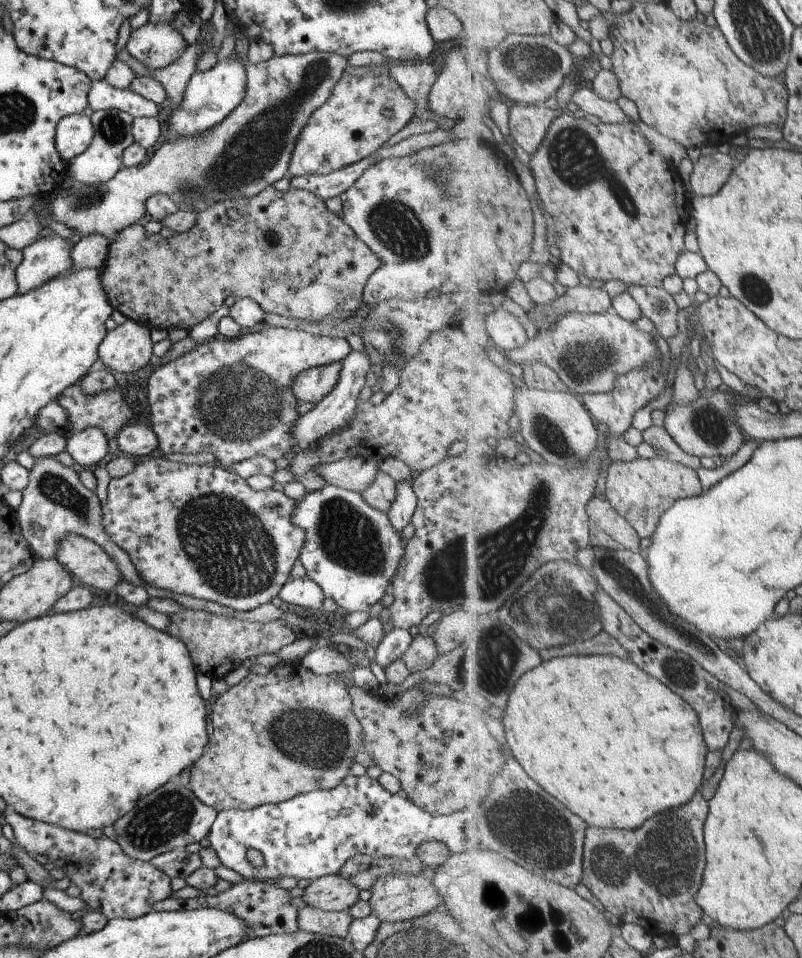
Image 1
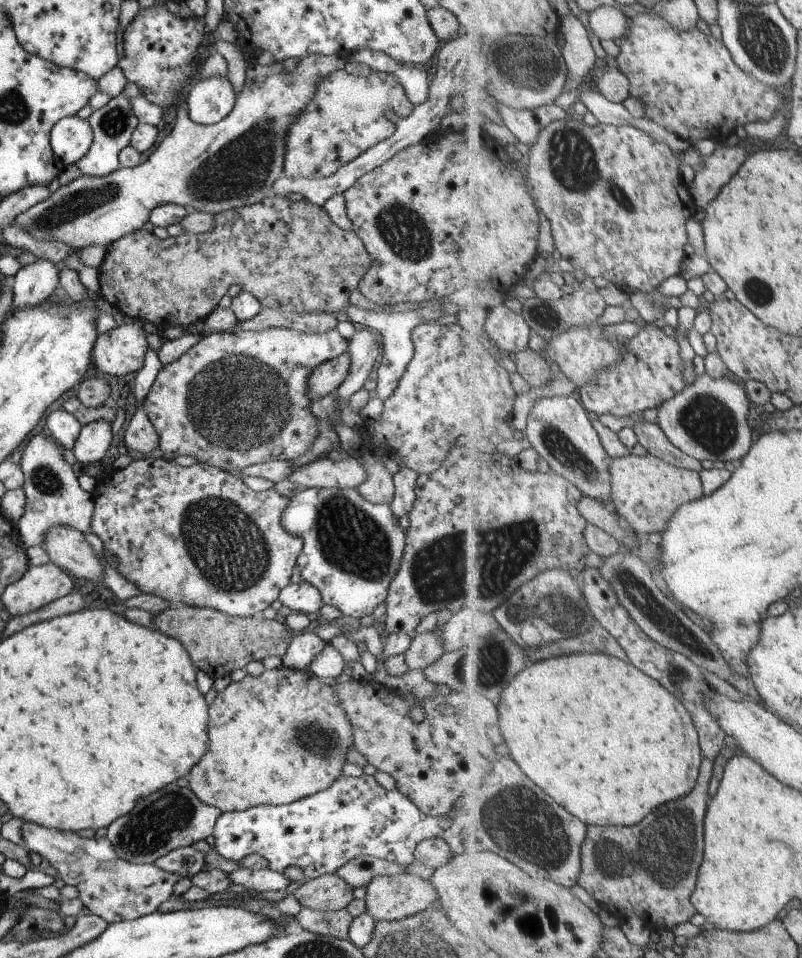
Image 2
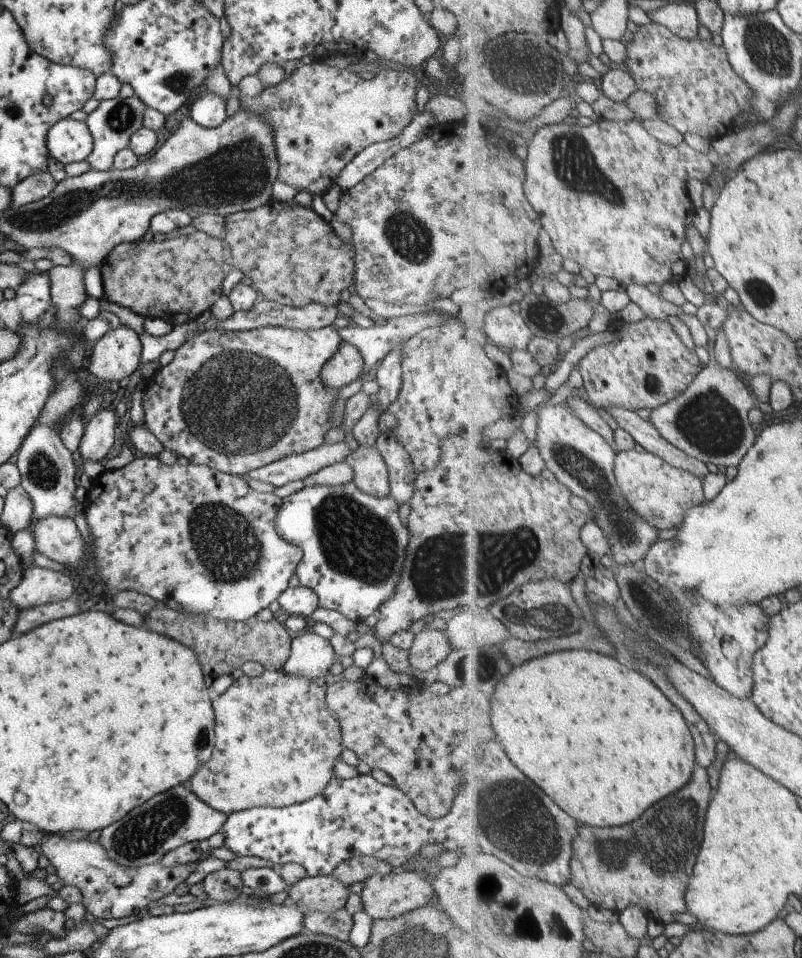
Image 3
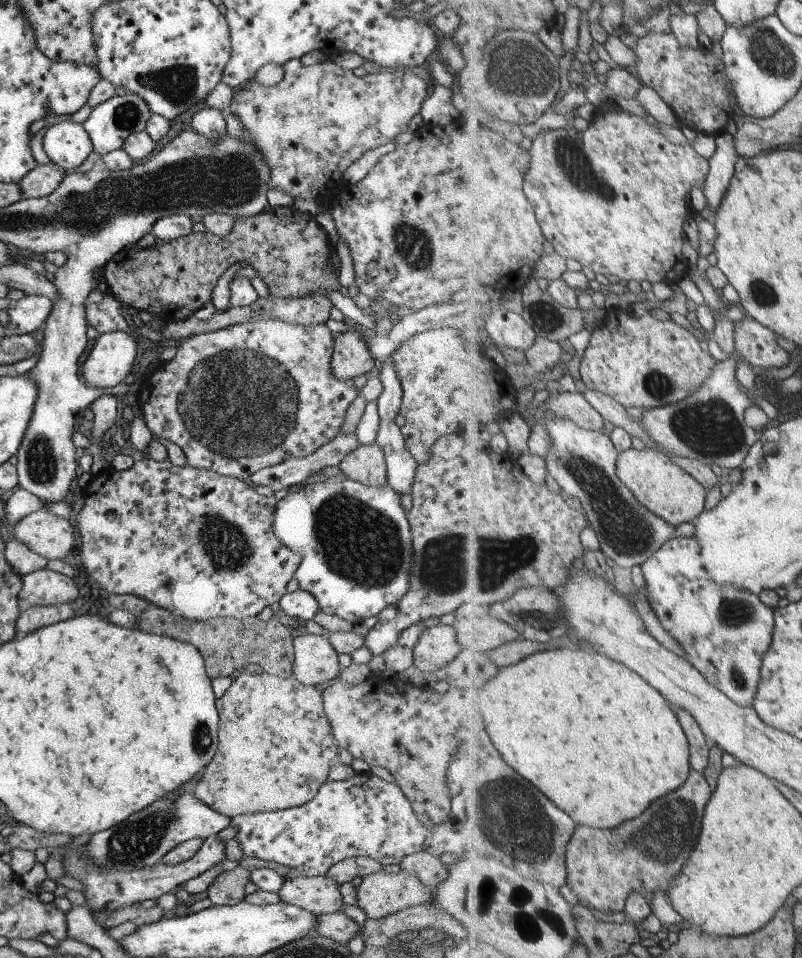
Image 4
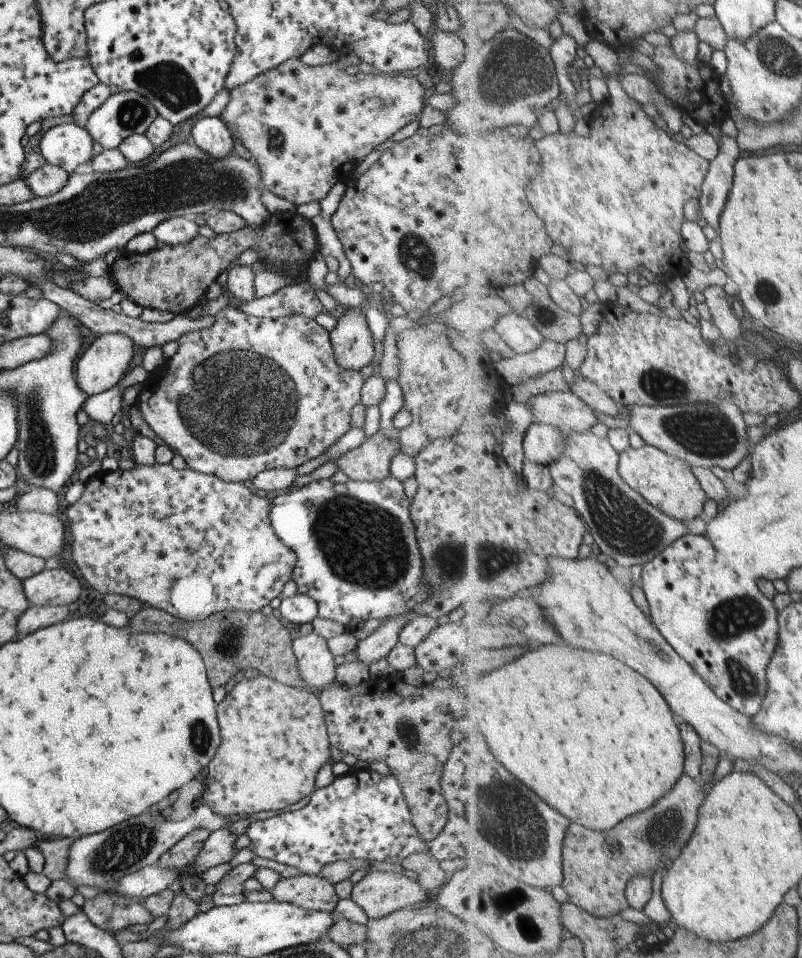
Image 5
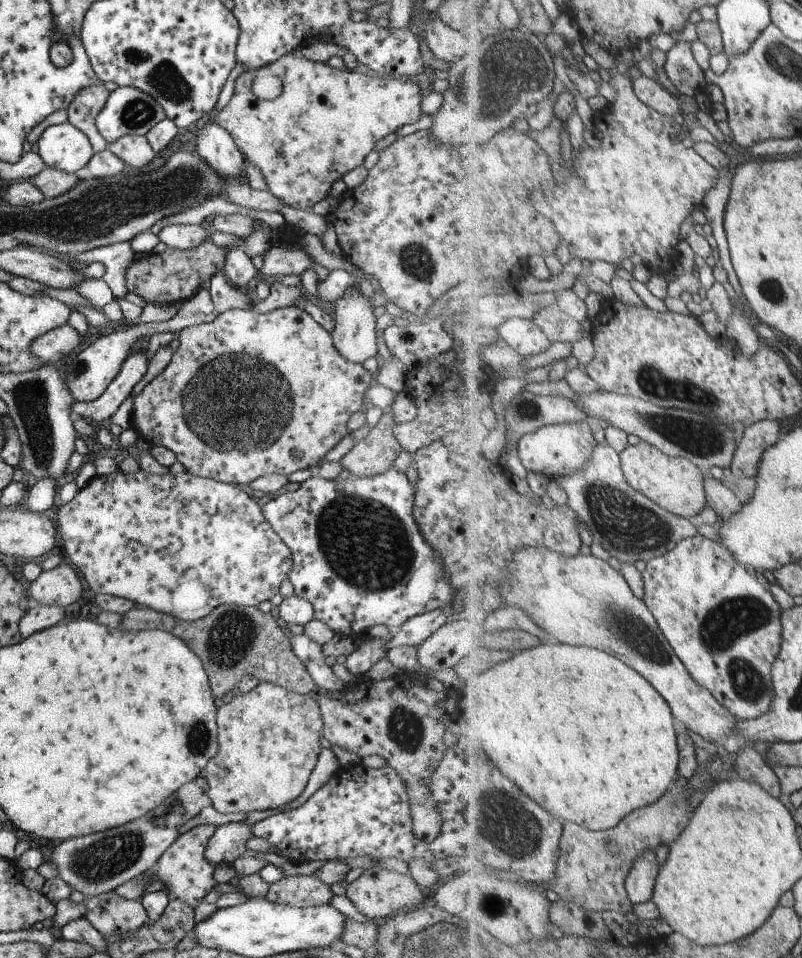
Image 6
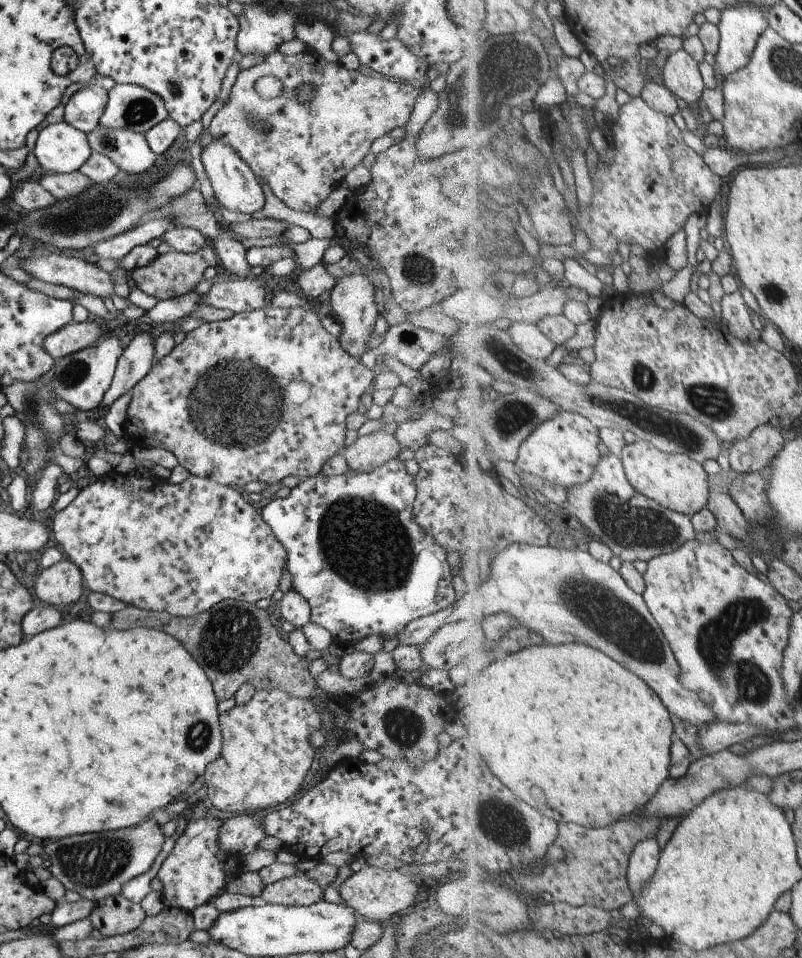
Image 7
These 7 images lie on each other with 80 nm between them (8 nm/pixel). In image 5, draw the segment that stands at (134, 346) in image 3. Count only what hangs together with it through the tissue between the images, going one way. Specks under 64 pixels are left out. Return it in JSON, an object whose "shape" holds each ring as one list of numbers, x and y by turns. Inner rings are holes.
{"shape":[[103,333,97,336,75,360,75,370,72,373,75,374,79,390,90,397,111,388,128,370,129,362,133,358,133,344,126,334]]}

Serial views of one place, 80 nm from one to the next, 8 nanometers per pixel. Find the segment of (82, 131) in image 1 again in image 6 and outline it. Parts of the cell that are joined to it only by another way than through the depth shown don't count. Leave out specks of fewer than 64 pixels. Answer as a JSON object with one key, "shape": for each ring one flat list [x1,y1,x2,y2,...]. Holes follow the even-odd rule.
{"shape":[[69,122,45,128,36,144,43,164,65,173,79,170,94,154,87,136]]}

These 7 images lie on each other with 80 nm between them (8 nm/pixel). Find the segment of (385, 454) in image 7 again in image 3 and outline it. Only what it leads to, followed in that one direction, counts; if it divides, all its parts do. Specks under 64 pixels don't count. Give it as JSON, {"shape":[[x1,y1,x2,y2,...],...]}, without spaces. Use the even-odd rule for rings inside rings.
{"shape":[[358,446,344,461,351,467,353,484,361,492,374,497,389,495,386,464,374,446]]}

